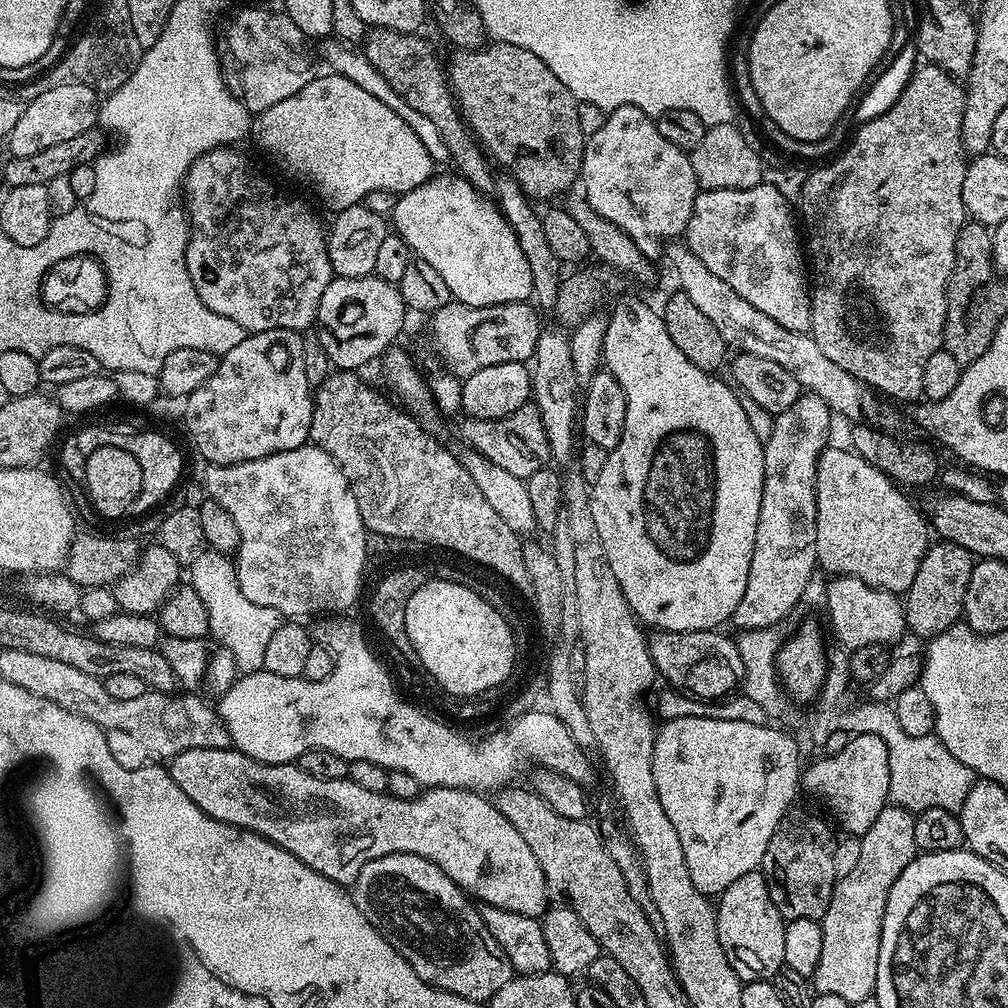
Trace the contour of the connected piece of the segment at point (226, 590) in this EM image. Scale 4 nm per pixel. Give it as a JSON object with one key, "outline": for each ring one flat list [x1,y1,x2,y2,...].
{"outline":[[209,550,203,552,199,558,194,558,194,562,187,565,186,576,187,579,188,576,192,579,189,580,190,586,196,591,198,598,202,598,202,606,206,606,211,639,217,640,219,644,226,646,226,650,230,650,230,654,234,654,236,667,241,673,261,671,266,662,266,645,270,643,270,638,274,638,282,623,280,612,270,610,270,606,257,606,254,602,250,602,250,598,242,594,242,586,238,586,235,563,220,552]]}

